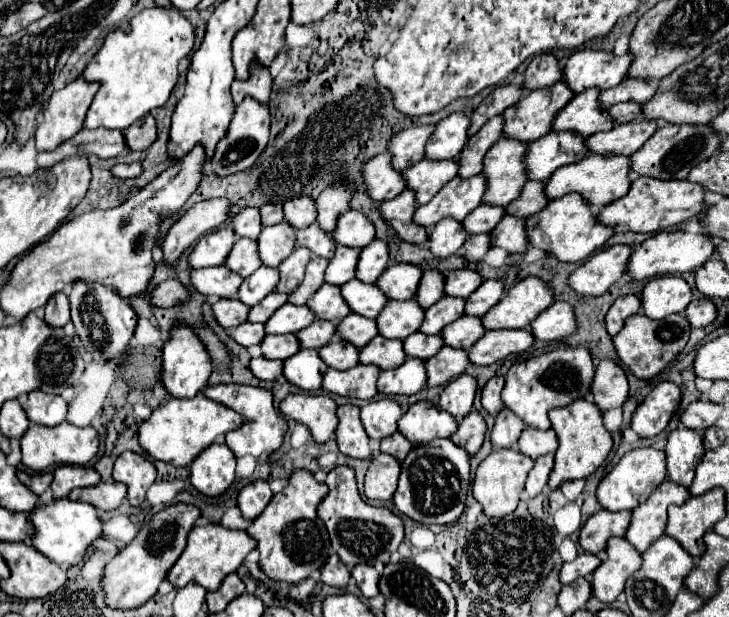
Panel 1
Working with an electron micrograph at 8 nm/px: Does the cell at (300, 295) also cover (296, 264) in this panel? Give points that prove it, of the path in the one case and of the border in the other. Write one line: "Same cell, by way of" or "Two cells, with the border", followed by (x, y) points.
Two cells, with the border (288, 295), (294, 292), (302, 283), (302, 280), (304, 280), (306, 266), (309, 264), (312, 256)

